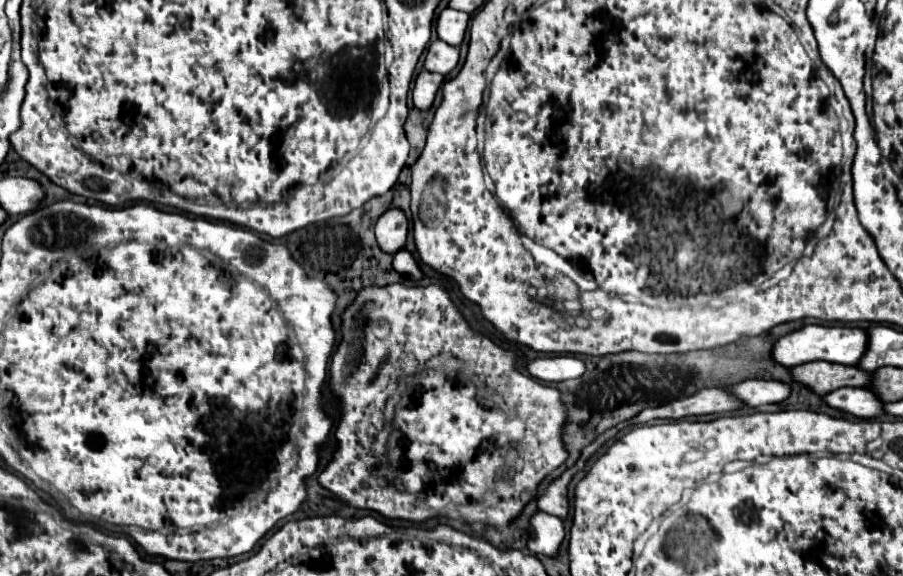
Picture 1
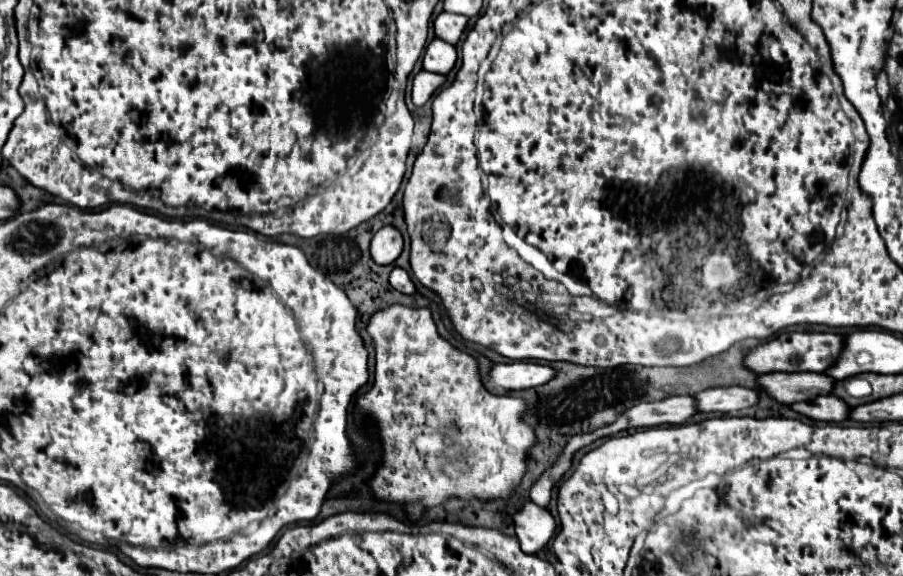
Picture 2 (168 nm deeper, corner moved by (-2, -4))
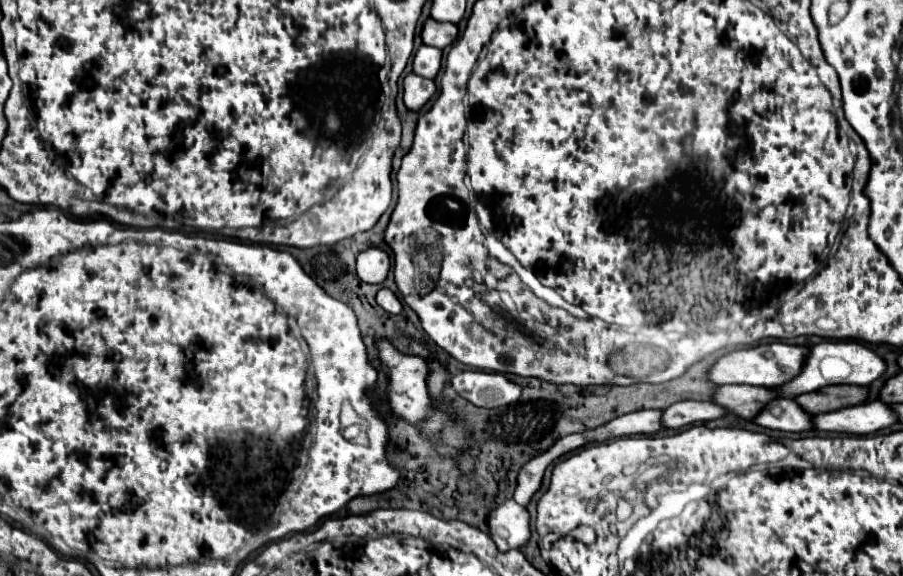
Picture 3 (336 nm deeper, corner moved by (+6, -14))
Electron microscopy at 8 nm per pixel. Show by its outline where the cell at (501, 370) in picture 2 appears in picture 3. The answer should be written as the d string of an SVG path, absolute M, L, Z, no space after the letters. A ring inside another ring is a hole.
M461 371L451 379L453 389L477 407L501 407L519 399L517 383L511 383L501 373Z

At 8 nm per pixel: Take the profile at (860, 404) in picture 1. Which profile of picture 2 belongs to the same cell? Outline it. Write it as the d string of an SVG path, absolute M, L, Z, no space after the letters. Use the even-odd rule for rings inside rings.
M823 395L823 397L815 397L813 401L807 403L793 403L791 405L793 411L813 419L813 421L827 421L827 423L837 423L847 419L849 407L843 405L843 401L833 395Z

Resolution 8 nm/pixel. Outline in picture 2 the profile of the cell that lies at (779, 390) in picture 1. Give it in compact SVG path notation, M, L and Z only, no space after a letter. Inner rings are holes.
M733 385L733 387L705 389L693 395L693 399L695 399L695 409L703 413L729 413L755 405L759 395L755 389Z

